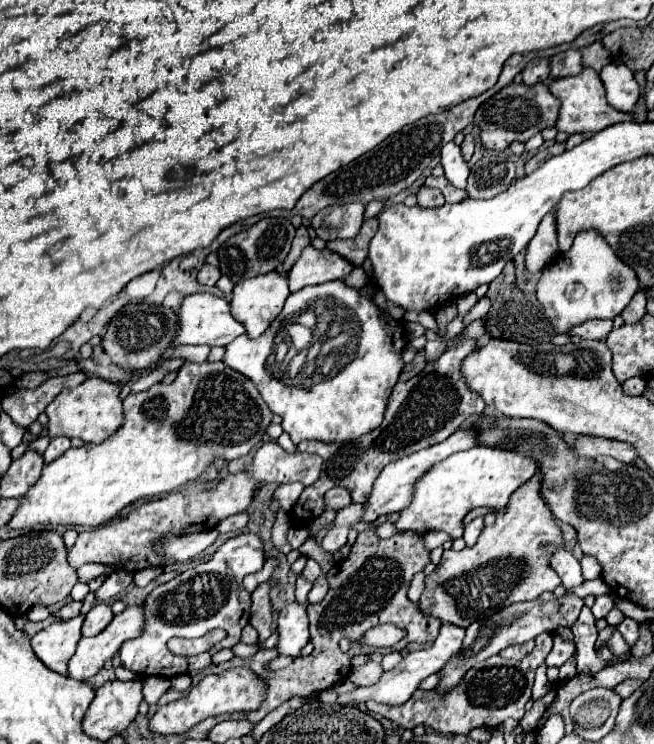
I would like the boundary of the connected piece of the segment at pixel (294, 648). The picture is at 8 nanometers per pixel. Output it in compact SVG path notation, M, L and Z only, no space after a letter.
M297 600L287 604L277 620L279 654L287 654L293 658L299 656L301 648L309 642L307 626L307 604L299 604Z

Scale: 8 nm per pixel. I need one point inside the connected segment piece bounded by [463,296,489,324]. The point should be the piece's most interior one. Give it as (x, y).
(481, 308)

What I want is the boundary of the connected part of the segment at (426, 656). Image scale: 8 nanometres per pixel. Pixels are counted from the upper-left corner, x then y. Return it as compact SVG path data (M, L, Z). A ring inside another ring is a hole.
M443 624L441 630L439 630L437 640L433 642L431 648L427 648L427 650L417 650L417 652L409 652L409 654L403 658L403 662L401 662L395 670L385 672L377 684L367 686L367 688L357 688L357 690L353 690L353 692L349 692L349 694L341 694L341 696L339 696L339 704L359 704L359 702L375 700L375 702L395 704L395 706L397 706L397 704L407 702L409 696L417 690L417 686L419 686L421 680L425 680L429 674L439 672L439 670L445 666L445 662L447 662L455 652L461 650L463 636L465 636L465 630L463 630L463 628L457 628L457 626L453 626L453 624Z

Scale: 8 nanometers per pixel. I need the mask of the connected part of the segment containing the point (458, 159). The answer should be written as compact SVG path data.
M449 142L443 146L441 150L441 166L445 170L445 178L457 186L457 188L465 188L467 176L469 176L469 168L467 162L461 156L461 148L455 142Z

